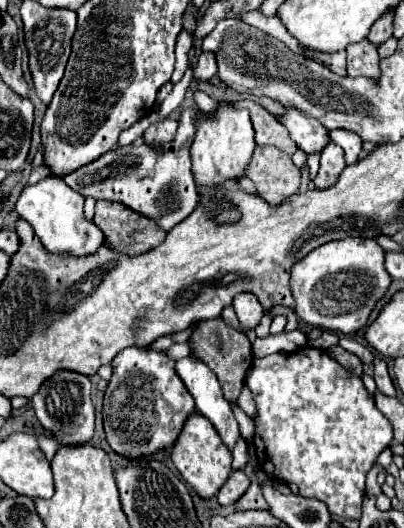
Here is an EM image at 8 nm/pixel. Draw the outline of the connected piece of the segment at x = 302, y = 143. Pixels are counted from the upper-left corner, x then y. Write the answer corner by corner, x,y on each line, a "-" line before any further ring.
282,106
282,112
278,112
278,120
286,126
298,148
302,148
306,154
322,152
328,140
328,130
314,118
306,116
302,110
294,106

